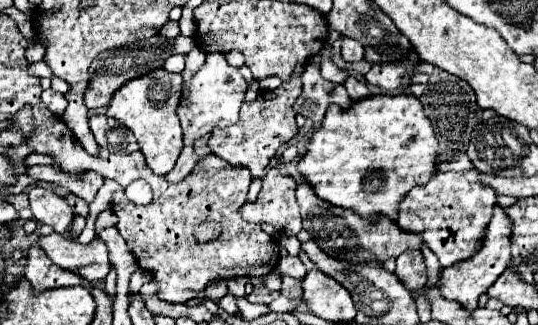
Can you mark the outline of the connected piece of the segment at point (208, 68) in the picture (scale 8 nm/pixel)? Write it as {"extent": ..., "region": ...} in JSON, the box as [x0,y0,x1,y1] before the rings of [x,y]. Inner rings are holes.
{"extent":[165,53,247,183],"region":[[[207,53],[207,59],[205,59],[203,67],[193,75],[193,79],[189,83],[183,85],[177,117],[179,117],[181,127],[183,127],[185,149],[183,149],[175,169],[165,175],[165,179],[169,183],[183,181],[193,171],[193,167],[197,165],[199,157],[197,157],[194,149],[194,143],[197,139],[209,135],[213,131],[213,127],[223,127],[225,129],[225,127],[237,123],[239,107],[245,99],[245,93],[247,93],[247,81],[239,73],[239,69],[231,67],[225,61],[223,53]]]}

